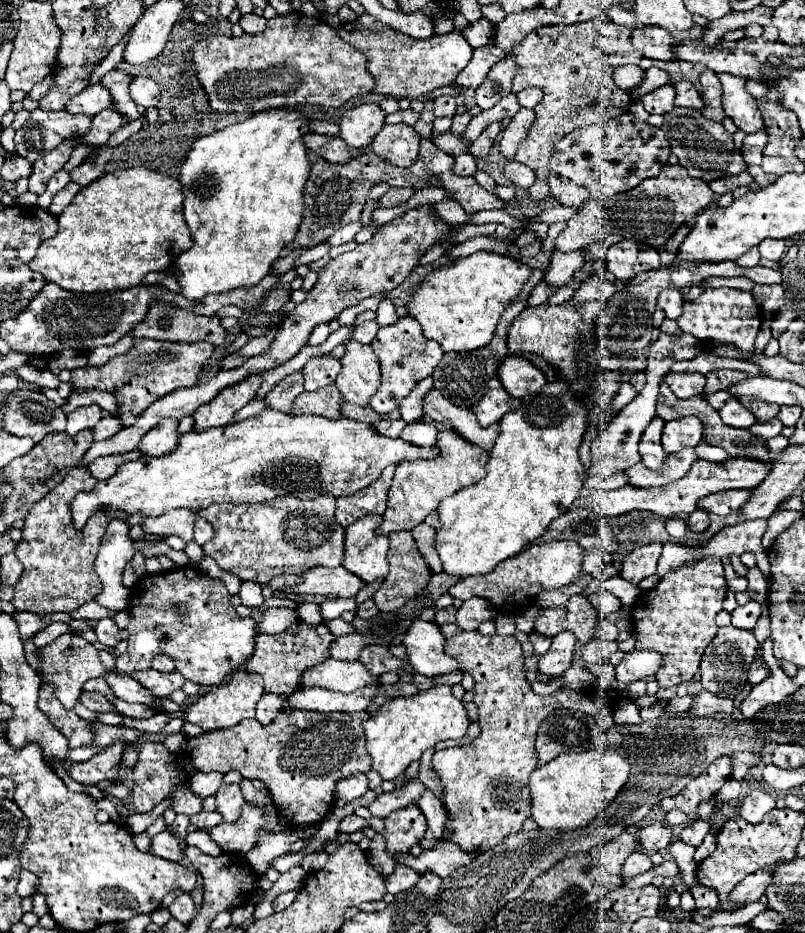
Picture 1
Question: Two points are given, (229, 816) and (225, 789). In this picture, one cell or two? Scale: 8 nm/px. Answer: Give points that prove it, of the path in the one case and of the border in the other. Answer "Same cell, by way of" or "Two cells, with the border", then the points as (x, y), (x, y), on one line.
Same cell, by way of (224, 803)

